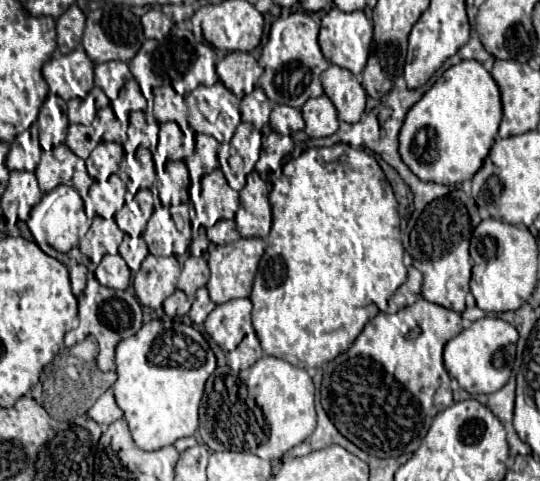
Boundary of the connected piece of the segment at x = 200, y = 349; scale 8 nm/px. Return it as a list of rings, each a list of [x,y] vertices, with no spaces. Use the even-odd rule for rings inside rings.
[[[160,319],[144,323],[136,335],[122,339],[116,347],[118,381],[112,389],[134,443],[144,451],[156,451],[176,439],[194,435],[204,383],[214,369],[216,357],[204,337],[202,343],[176,347]]]

